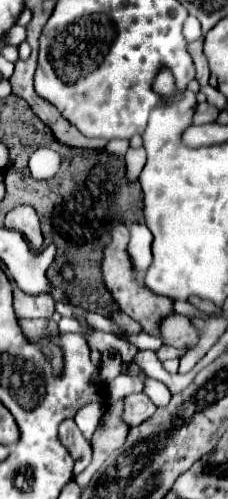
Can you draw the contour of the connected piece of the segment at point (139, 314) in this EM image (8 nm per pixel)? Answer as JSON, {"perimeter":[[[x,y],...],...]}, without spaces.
{"perimeter":[[[114,225],[112,227],[112,239],[110,243],[104,247],[104,255],[102,255],[102,277],[104,277],[104,285],[106,289],[112,293],[114,301],[118,303],[118,307],[130,315],[134,321],[138,321],[146,331],[150,331],[152,335],[158,333],[158,323],[164,315],[170,313],[172,309],[172,301],[168,297],[160,297],[152,291],[148,291],[142,281],[140,275],[132,273],[132,265],[126,253],[126,243],[128,243],[128,229],[124,225]]]}

